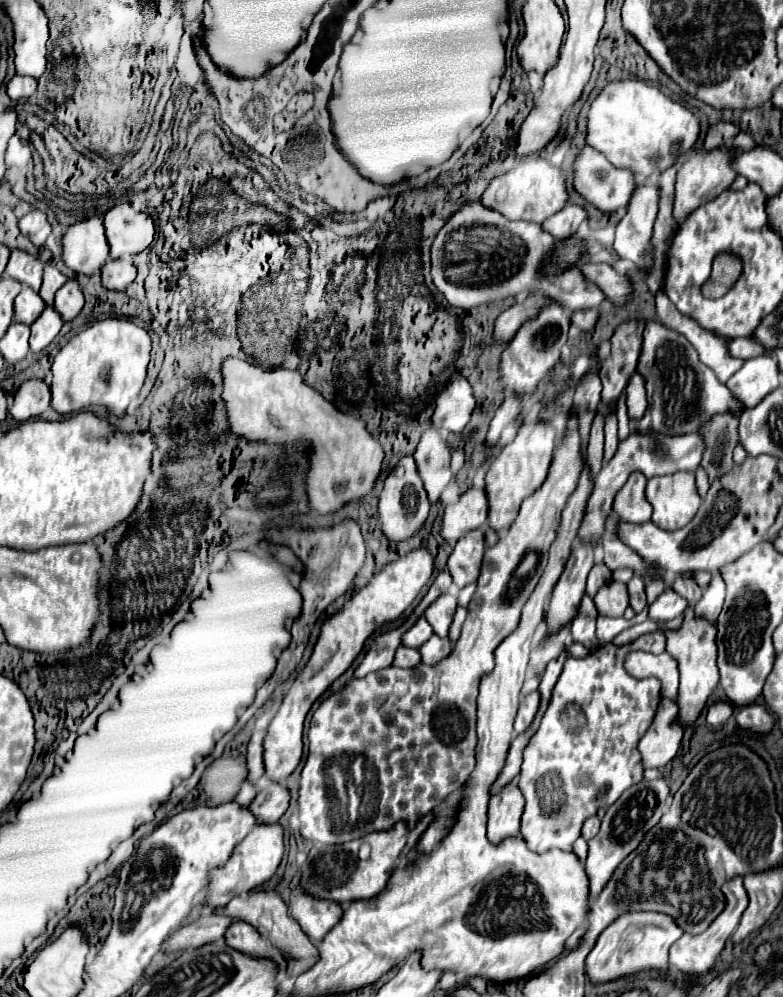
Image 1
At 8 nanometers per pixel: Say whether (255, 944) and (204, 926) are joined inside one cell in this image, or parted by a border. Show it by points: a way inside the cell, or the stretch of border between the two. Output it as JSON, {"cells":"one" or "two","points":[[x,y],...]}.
{"cells":"two","points":[[224,941],[226,932],[229,930],[229,927],[232,927],[232,924],[236,922],[236,920]]}

